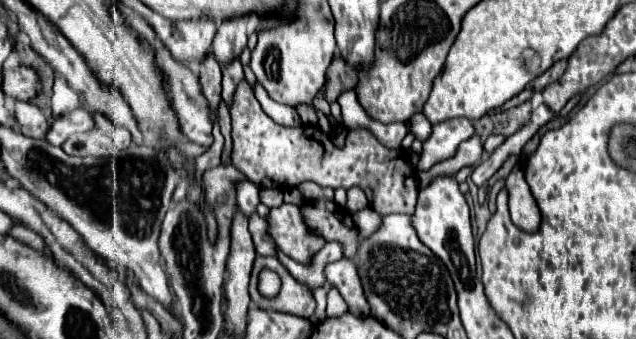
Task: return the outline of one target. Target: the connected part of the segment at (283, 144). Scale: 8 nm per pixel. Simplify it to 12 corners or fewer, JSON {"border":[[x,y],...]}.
{"border":[[240,80],[232,166],[260,188],[360,186],[380,216],[412,214],[404,150],[368,128],[336,148],[280,126]]}

